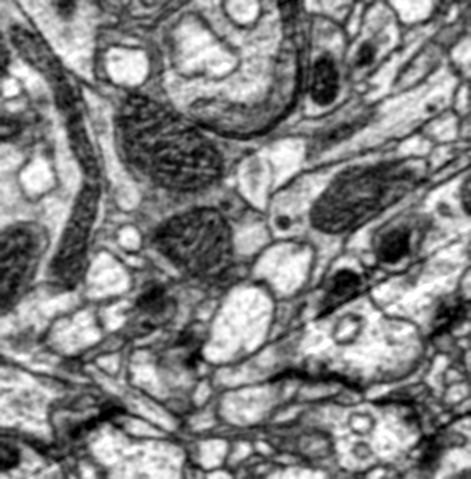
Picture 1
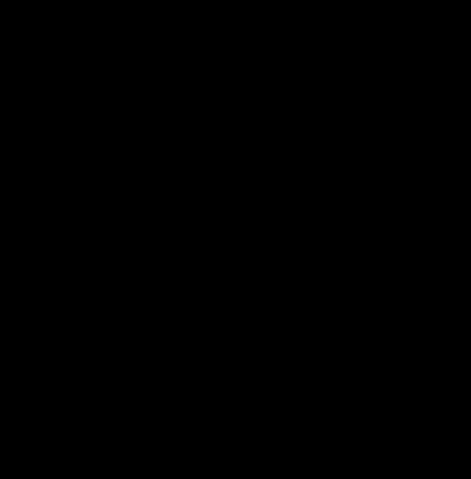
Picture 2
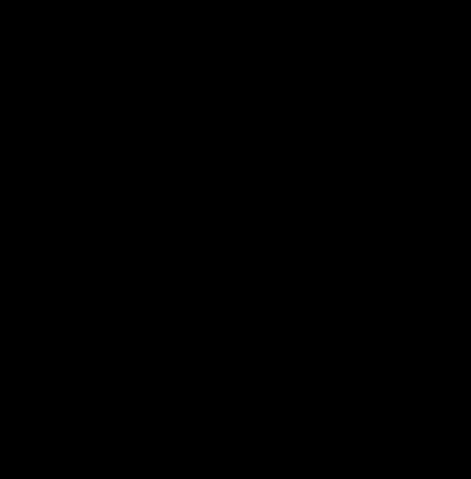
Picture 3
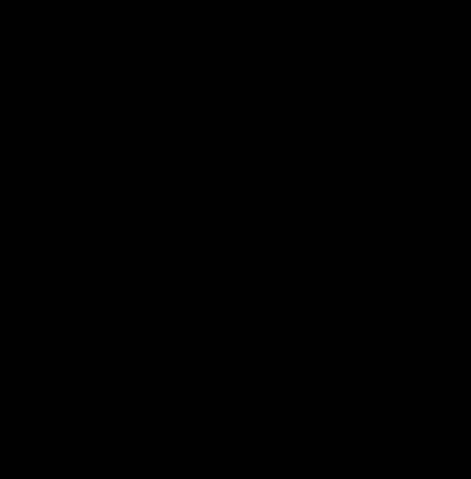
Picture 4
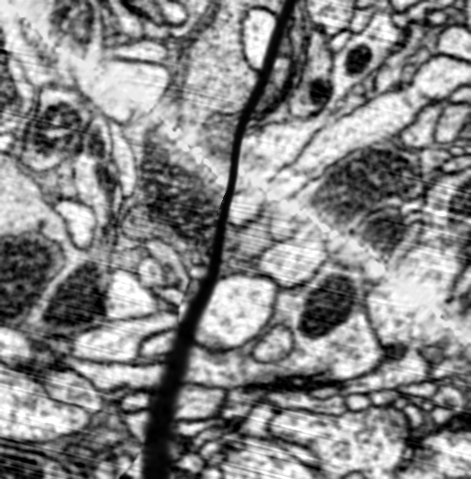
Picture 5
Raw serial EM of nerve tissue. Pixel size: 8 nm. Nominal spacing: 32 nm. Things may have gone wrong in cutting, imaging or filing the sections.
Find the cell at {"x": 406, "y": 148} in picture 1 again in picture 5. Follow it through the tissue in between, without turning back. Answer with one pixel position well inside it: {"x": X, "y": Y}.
{"x": 419, "y": 136}

